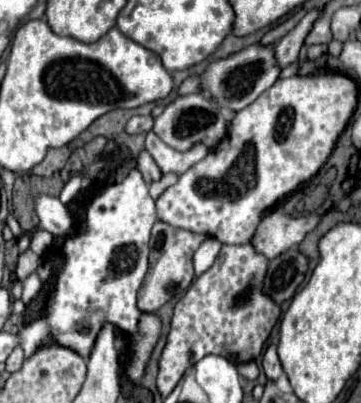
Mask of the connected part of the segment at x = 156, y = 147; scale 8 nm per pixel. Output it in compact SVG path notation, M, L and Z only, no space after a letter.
M153 131L147 133L145 139L145 151L153 157L153 161L157 163L157 167L161 169L161 173L185 173L191 165L195 165L197 161L201 161L207 155L207 147L205 145L195 145L193 149L181 153L171 149L169 145L165 145L163 141L159 141L159 137L155 137Z

